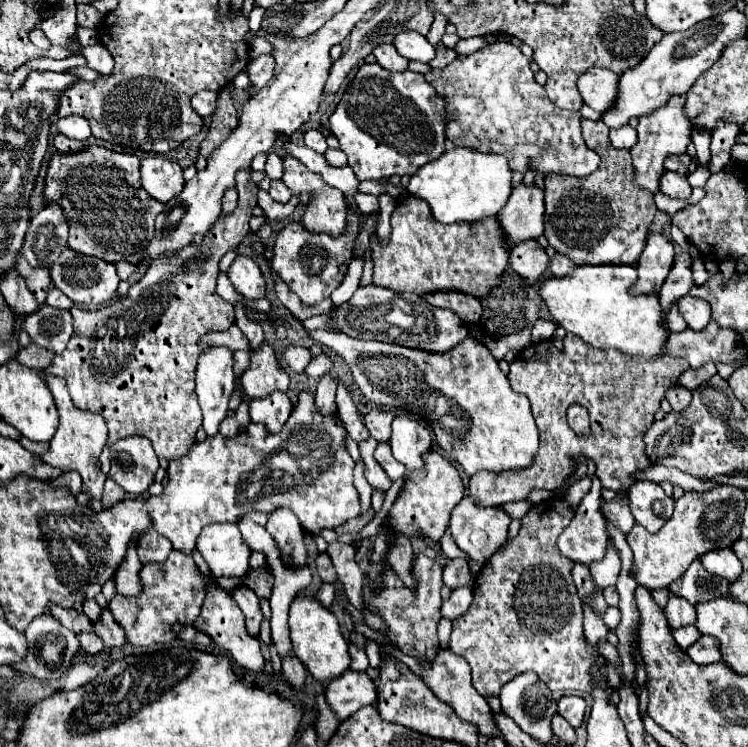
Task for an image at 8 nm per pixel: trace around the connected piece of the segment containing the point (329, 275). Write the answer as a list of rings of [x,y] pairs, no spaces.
[[[354,200],[350,202],[350,228],[346,228],[346,236],[338,240],[330,240],[318,234],[310,234],[302,228],[300,222],[292,222],[284,226],[274,244],[274,258],[272,258],[272,268],[278,272],[278,276],[290,286],[298,298],[312,306],[324,298],[328,298],[344,280],[350,258],[352,258],[352,248],[354,248],[354,238],[356,238],[356,204]]]

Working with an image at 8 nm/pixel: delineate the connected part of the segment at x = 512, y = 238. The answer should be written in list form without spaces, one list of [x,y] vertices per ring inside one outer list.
[[[520,182],[518,186],[514,186],[514,190],[512,190],[506,206],[502,208],[502,212],[498,212],[500,224],[506,230],[506,238],[508,238],[510,246],[522,242],[522,240],[534,238],[534,214],[544,214],[544,192],[536,184],[528,186],[524,182]]]

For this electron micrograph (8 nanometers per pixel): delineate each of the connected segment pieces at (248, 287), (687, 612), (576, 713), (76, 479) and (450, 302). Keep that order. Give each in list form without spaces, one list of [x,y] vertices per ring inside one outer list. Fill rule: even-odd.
[[[242,254],[236,256],[236,260],[228,270],[228,278],[236,286],[236,290],[248,300],[264,298],[266,294],[266,282],[262,278],[262,272],[258,264],[248,256],[242,256]]]
[[[670,592],[670,600],[664,608],[664,614],[668,618],[670,628],[680,628],[680,626],[686,626],[686,624],[694,624],[694,620],[696,620],[694,606],[686,598],[676,596],[672,592]]]
[[[562,696],[558,700],[558,714],[564,716],[572,728],[578,728],[584,720],[586,702],[582,696]]]
[[[70,470],[70,472],[64,472],[62,476],[58,476],[56,480],[52,480],[50,484],[56,484],[56,486],[66,486],[72,490],[74,496],[78,496],[82,492],[82,478],[78,476],[78,472]]]
[[[440,292],[434,296],[424,296],[428,304],[438,308],[448,308],[456,312],[466,324],[476,324],[482,316],[482,304],[474,296],[466,296],[462,292]]]

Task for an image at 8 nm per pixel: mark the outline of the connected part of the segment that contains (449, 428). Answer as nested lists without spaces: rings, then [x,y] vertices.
[[[310,332],[310,336],[326,344],[346,360],[354,376],[354,382],[370,402],[424,420],[434,430],[438,446],[452,460],[456,460],[468,476],[476,474],[478,470],[492,470],[492,472],[518,470],[532,462],[538,450],[538,426],[532,418],[530,402],[524,394],[512,390],[508,376],[500,370],[498,360],[490,354],[490,350],[482,342],[466,338],[448,352],[426,352],[390,342],[358,340],[346,334]]]

